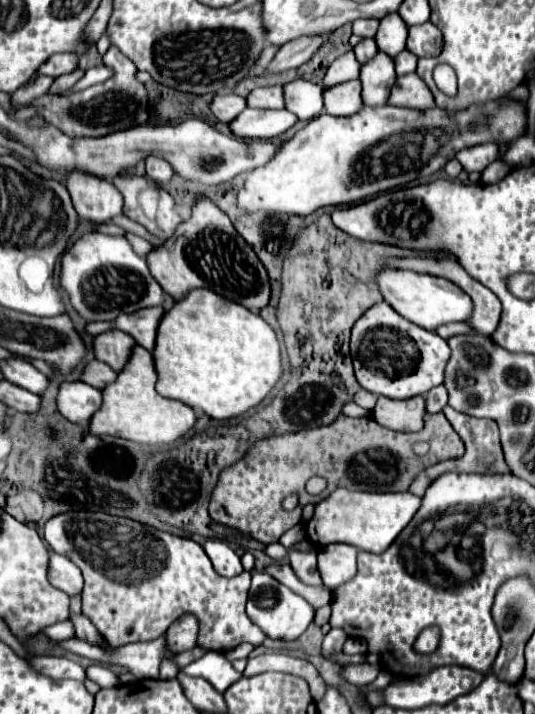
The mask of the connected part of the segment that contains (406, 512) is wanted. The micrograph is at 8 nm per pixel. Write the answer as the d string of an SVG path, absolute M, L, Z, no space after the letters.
M337 488L325 500L315 506L315 514L309 522L309 540L315 546L327 546L333 542L353 544L365 552L385 552L389 544L399 536L399 532L411 522L411 518L421 508L421 498L411 492L397 494L377 494L377 492L353 492L347 488Z

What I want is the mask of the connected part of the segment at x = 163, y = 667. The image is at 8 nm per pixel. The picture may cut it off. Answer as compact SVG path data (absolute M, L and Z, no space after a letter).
M164 658L160 665L159 679L173 679L177 676L179 669L170 658Z

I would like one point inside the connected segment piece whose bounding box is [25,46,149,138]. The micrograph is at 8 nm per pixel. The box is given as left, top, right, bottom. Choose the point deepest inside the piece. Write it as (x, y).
(122, 102)

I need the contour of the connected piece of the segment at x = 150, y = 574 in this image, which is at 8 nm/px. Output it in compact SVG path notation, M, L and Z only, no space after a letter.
M89 510L61 512L49 518L45 524L43 536L47 544L51 546L51 550L71 558L81 568L83 578L85 578L85 586L81 592L83 614L91 618L97 630L113 646L125 646L125 644L139 642L139 640L155 640L167 632L169 624L173 624L179 616L187 612L199 618L201 630L199 630L197 644L207 650L227 652L243 642L261 646L263 640L267 638L263 630L259 630L259 626L255 626L245 614L251 572L243 570L237 578L221 578L213 570L205 550L191 538L161 532L153 526L147 526L147 524L141 524L129 518L117 518L111 514L89 512Z

